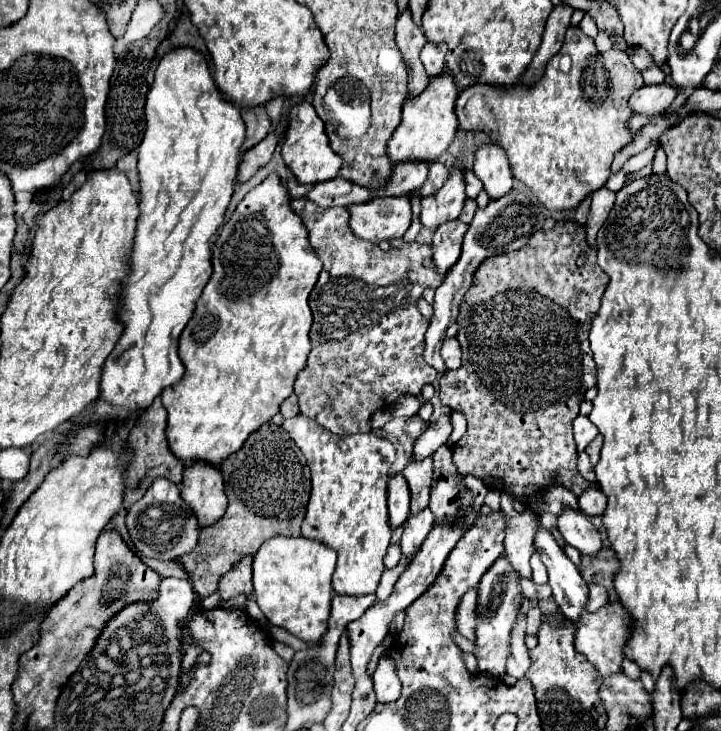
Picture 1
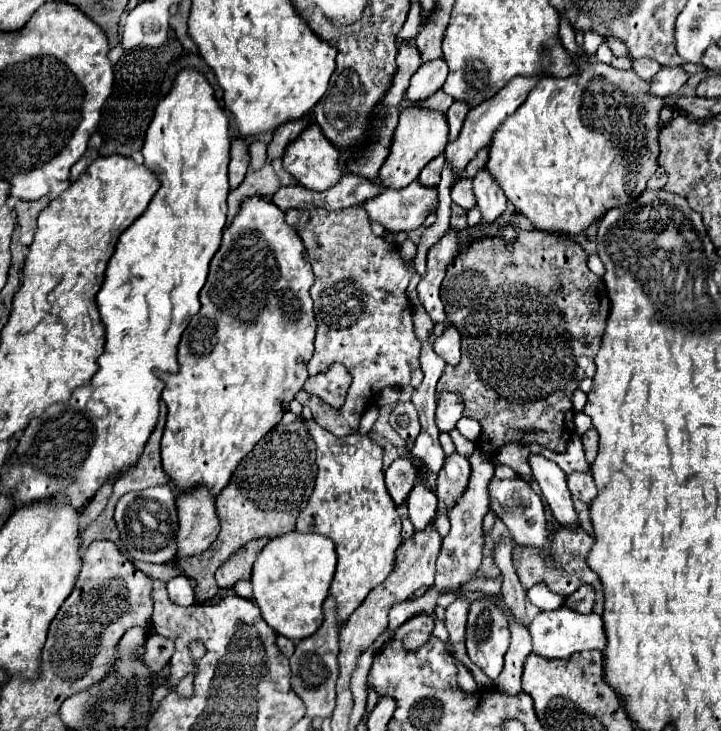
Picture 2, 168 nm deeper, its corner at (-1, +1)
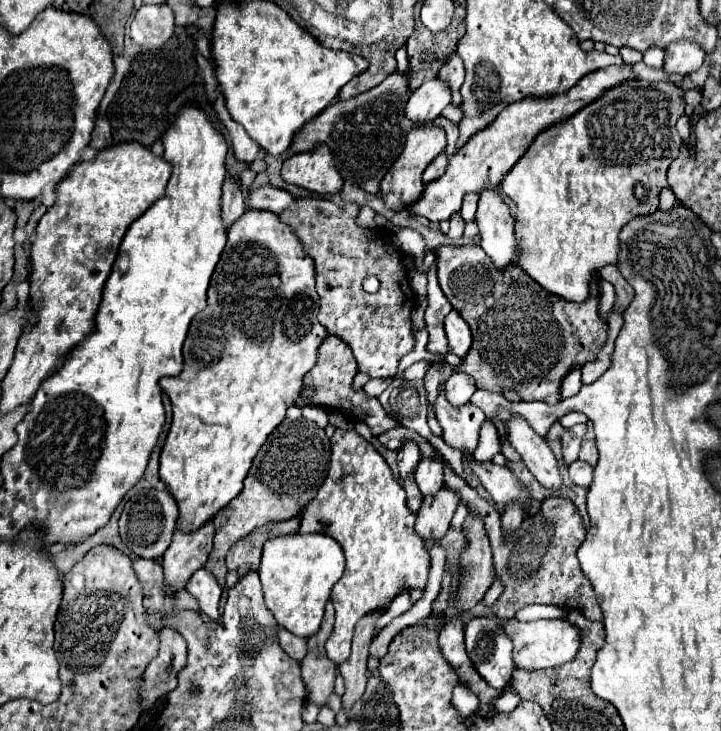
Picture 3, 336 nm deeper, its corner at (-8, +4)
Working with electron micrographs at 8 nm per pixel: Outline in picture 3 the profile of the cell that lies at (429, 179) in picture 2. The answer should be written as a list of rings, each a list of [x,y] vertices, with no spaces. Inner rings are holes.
[[[442,153],[442,155],[438,155],[438,157],[426,167],[426,171],[424,171],[424,183],[442,177],[442,175],[446,173],[446,167],[448,167],[448,157]]]

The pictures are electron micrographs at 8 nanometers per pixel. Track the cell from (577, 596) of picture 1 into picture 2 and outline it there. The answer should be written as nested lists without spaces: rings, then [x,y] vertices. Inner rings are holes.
[[[519,476],[513,480],[491,478],[487,490],[489,490],[489,508],[497,514],[499,520],[503,520],[503,524],[509,528],[517,544],[537,546],[537,548],[543,548],[545,544],[549,544],[549,530],[545,526],[547,522],[545,522],[541,498],[529,488],[527,482],[523,482]]]

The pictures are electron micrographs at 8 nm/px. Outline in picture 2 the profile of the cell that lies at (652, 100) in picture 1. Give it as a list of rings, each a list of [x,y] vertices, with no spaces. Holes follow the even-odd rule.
[[[661,66],[659,72],[651,80],[651,94],[659,98],[667,98],[677,94],[677,90],[687,82],[689,74],[681,66]]]

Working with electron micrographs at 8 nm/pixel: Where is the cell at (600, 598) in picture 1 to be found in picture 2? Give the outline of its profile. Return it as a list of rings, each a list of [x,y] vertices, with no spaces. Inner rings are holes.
[[[581,586],[581,590],[577,590],[577,594],[571,594],[569,598],[565,598],[565,606],[579,612],[579,614],[591,614],[593,608],[593,588],[591,586]]]

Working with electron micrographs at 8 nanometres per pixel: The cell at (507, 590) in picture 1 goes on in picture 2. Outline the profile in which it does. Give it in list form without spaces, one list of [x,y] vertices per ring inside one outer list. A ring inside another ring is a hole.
[[[491,600],[471,604],[467,620],[467,656],[491,680],[503,670],[503,656],[509,648],[507,618]]]

